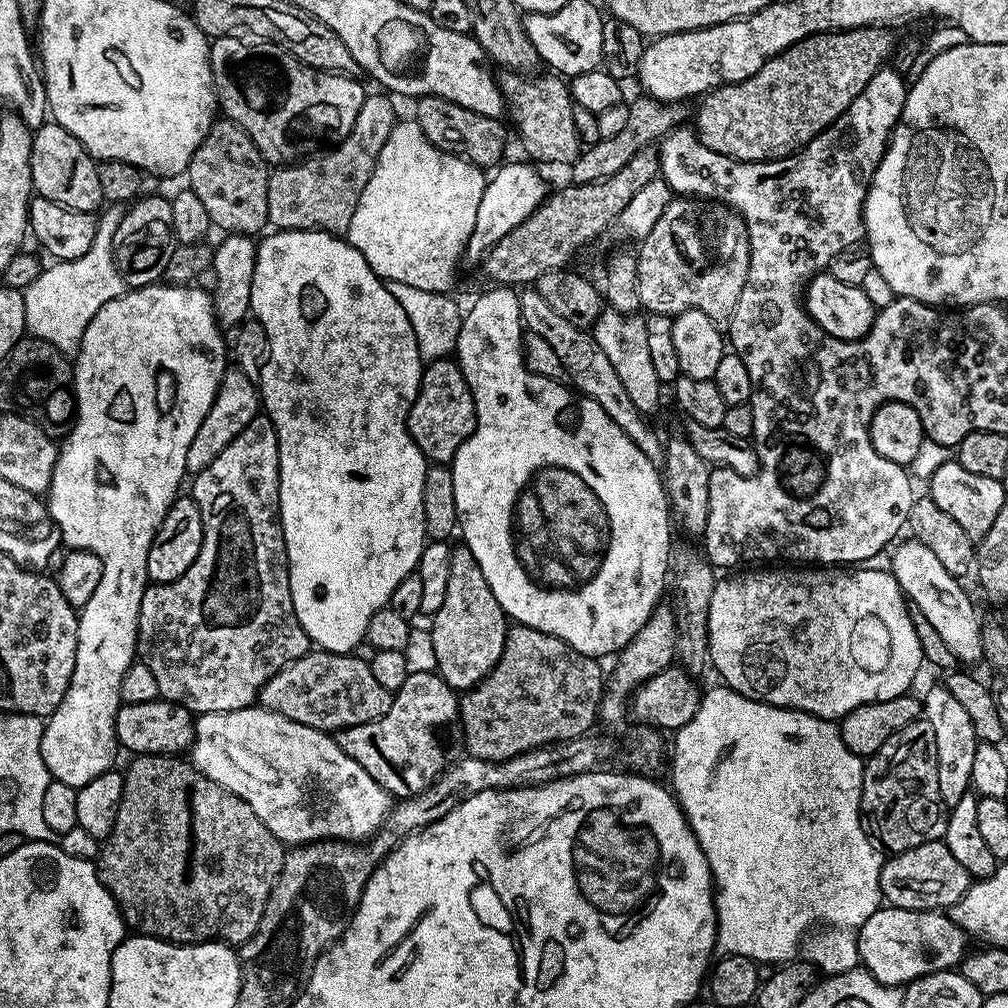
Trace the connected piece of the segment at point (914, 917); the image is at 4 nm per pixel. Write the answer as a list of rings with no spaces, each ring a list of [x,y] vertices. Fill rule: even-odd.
[[[882,906],[857,929],[857,944],[861,965],[871,973],[880,984],[899,987],[907,985],[918,977],[928,976],[930,973],[949,971],[964,958],[968,946],[967,933],[957,926],[954,921],[938,910],[912,911],[909,908]]]

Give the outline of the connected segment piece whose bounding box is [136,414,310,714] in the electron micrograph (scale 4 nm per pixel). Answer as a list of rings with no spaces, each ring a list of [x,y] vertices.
[[[257,414],[244,427],[242,434],[238,434],[238,438],[234,438],[234,442],[230,442],[230,446],[226,446],[226,450],[222,450],[222,454],[218,454],[218,458],[214,458],[214,462],[210,462],[210,466],[195,473],[193,480],[196,481],[193,482],[192,489],[190,489],[192,499],[197,502],[212,500],[208,505],[205,503],[202,508],[204,514],[202,550],[198,550],[198,558],[194,558],[194,566],[190,566],[190,570],[186,570],[186,574],[182,574],[182,578],[169,584],[149,583],[148,587],[144,589],[142,606],[138,614],[136,651],[139,663],[150,666],[150,674],[154,674],[154,682],[158,682],[160,696],[169,700],[170,703],[181,704],[183,708],[187,708],[193,714],[242,710],[253,707],[257,703],[260,687],[270,678],[274,678],[274,674],[278,674],[278,670],[282,670],[290,662],[302,658],[310,650],[308,635],[306,630],[302,630],[302,626],[294,614],[294,602],[290,594],[288,552],[284,549],[284,531],[280,525],[278,438],[267,414]]]

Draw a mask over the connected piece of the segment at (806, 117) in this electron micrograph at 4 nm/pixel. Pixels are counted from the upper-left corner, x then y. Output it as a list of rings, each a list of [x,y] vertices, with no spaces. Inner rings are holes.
[[[887,27],[847,28],[841,32],[819,32],[813,36],[802,38],[785,52],[779,52],[758,74],[746,78],[737,84],[723,84],[721,88],[713,88],[699,101],[700,109],[695,109],[694,131],[700,141],[710,150],[735,160],[781,160],[793,152],[805,148],[822,130],[829,128],[866,90],[866,82],[878,74],[880,68],[889,63],[888,55],[897,47],[896,40]]]

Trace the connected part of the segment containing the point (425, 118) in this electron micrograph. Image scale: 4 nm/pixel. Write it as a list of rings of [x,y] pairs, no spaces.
[[[437,96],[419,97],[415,104],[414,119],[421,124],[422,132],[434,146],[460,156],[483,170],[501,163],[500,155],[504,152],[504,128],[500,120],[474,114],[474,110],[466,110],[466,106],[458,106],[446,98]]]

